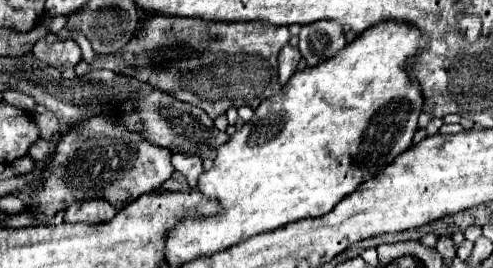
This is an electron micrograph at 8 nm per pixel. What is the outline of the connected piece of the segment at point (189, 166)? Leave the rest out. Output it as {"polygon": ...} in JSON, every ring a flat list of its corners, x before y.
{"polygon":[[176,153,176,155,172,155,172,165,174,165,174,169,176,169,178,173,182,173,182,175,188,179,190,187,196,189,198,177,202,175,202,159]]}

